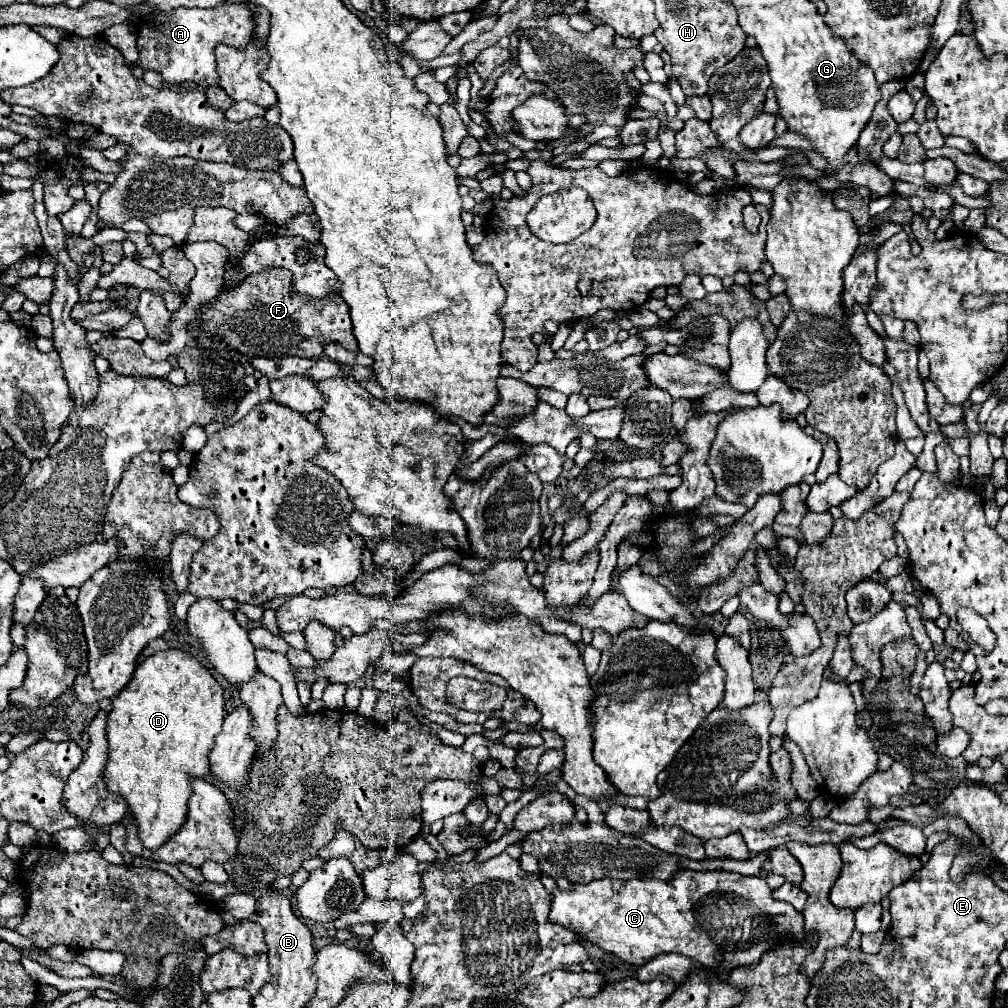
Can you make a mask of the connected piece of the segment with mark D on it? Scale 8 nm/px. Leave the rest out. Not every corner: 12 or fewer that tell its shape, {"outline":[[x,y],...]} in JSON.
{"outline":[[168,648],[112,698],[106,786],[158,848],[204,778],[224,690]]}

